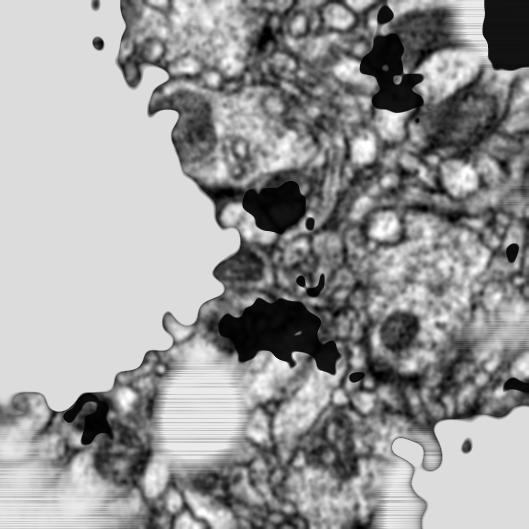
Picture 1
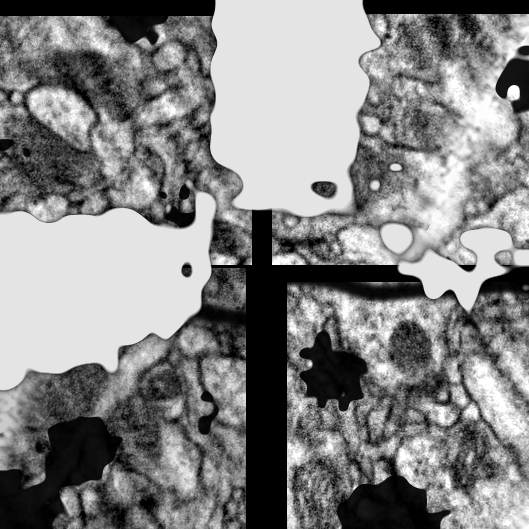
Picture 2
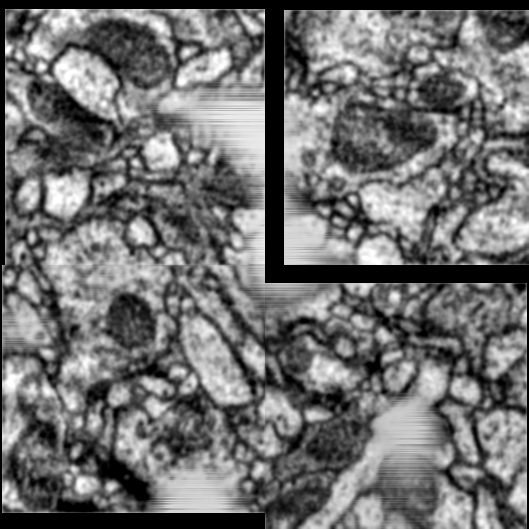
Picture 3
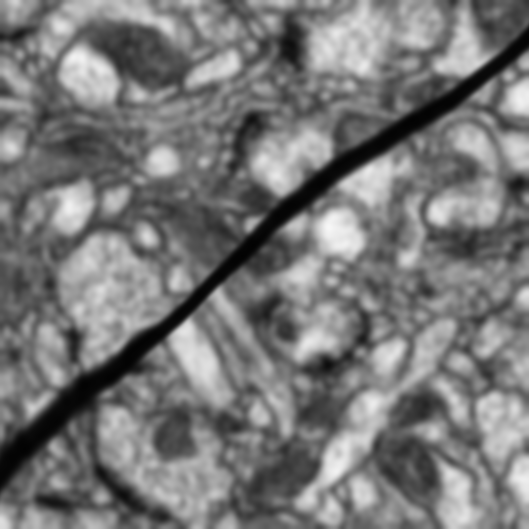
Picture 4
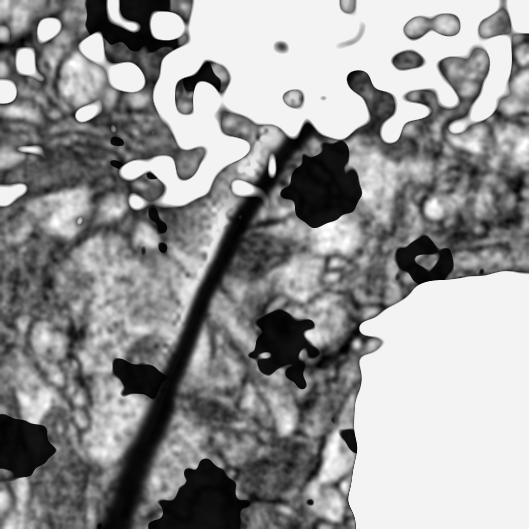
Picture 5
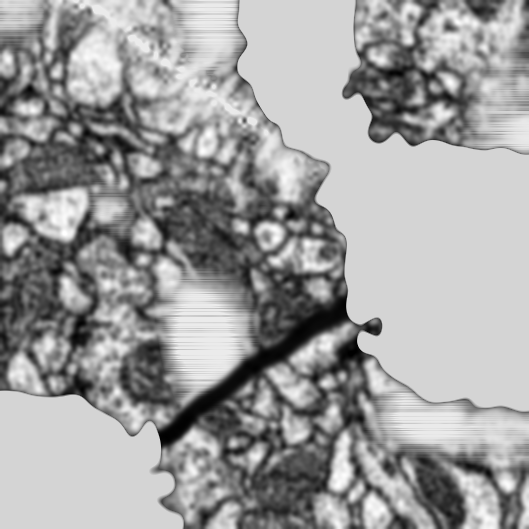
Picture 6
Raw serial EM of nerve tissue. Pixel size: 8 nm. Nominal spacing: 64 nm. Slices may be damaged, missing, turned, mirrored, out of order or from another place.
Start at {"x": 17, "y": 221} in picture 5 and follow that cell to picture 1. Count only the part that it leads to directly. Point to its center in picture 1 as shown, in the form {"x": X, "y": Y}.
{"x": 491, "y": 171}

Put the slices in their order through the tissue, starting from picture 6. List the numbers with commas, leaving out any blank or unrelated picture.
6, 5, 4, 3, 2, 1

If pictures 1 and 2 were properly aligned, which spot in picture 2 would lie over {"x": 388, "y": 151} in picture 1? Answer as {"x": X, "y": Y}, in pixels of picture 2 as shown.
{"x": 119, "y": 192}

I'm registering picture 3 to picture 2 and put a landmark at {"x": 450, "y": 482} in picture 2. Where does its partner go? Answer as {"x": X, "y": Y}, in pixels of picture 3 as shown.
{"x": 169, "y": 453}

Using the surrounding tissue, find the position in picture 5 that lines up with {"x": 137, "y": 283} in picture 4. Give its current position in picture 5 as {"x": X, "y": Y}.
{"x": 139, "y": 286}

